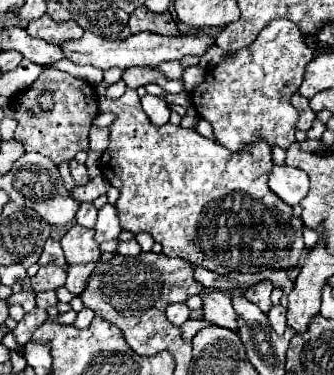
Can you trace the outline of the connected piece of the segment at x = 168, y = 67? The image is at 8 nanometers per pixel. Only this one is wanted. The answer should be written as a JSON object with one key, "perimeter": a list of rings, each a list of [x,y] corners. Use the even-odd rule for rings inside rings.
{"perimeter":[[[165,61],[165,63],[159,63],[157,69],[167,77],[167,79],[181,79],[183,75],[183,67],[179,61]]]}

